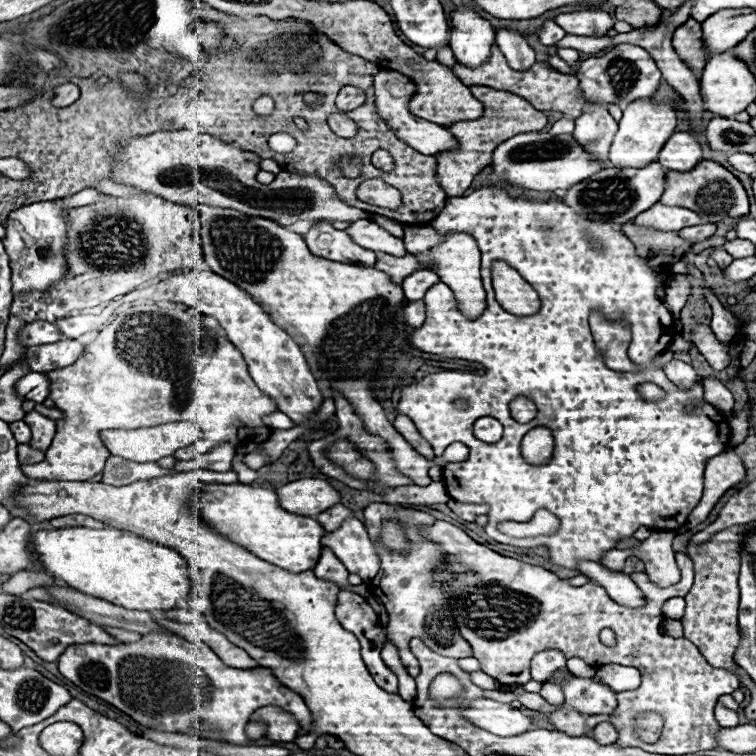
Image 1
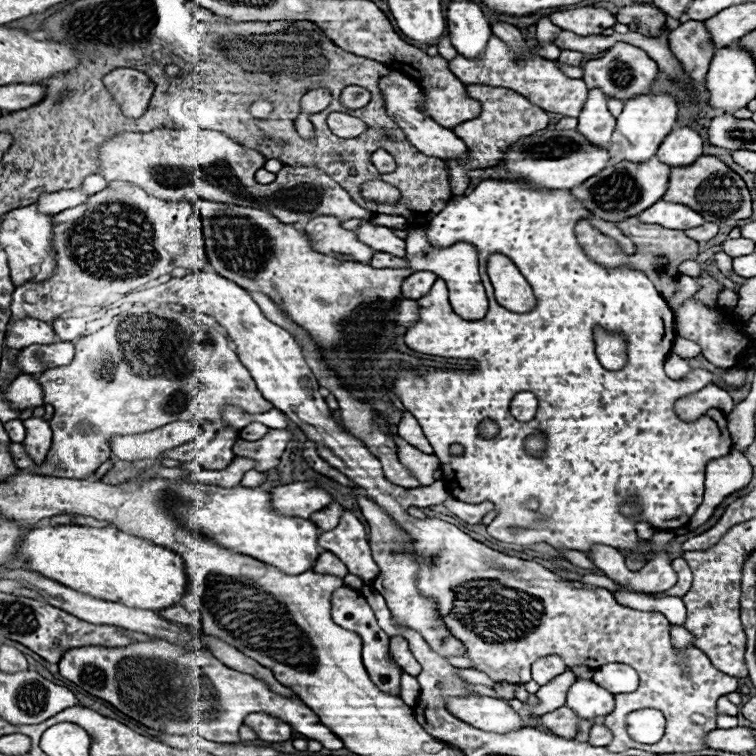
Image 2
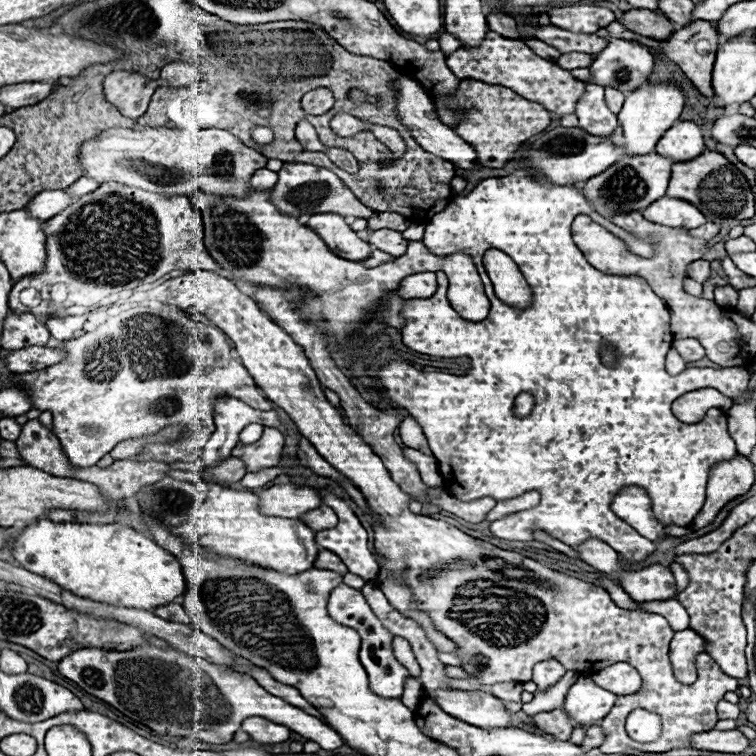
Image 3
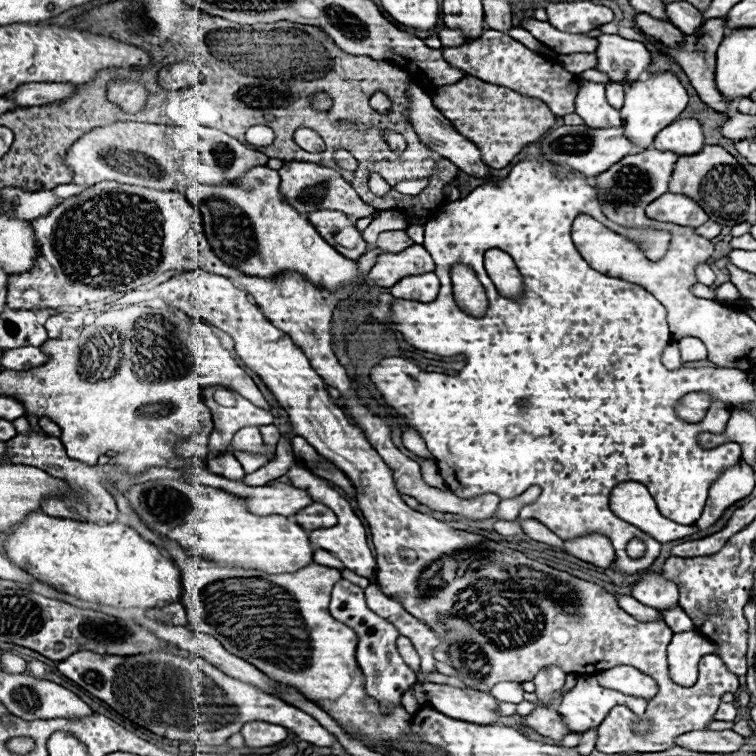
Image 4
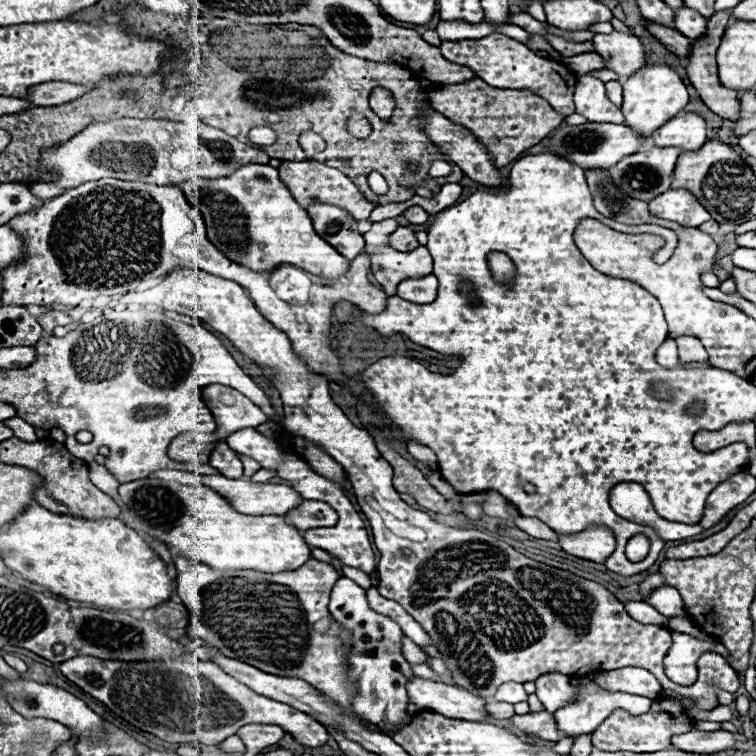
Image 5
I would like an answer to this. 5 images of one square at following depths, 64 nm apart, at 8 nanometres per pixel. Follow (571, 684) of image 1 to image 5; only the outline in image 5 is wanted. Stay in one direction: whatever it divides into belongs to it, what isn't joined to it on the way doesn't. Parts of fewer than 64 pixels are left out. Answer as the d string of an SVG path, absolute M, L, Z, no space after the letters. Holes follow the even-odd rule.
M580 678L578 692L580 692L578 702L572 702L572 704L568 704L568 706L554 712L554 720L556 720L558 730L564 736L572 736L572 738L582 736L582 734L592 734L614 710L626 710L630 716L642 716L650 710L652 702L654 702L654 700L644 698L644 696L622 694L622 692L604 692L604 690L596 688L596 684L592 684L592 680L588 680L588 678Z

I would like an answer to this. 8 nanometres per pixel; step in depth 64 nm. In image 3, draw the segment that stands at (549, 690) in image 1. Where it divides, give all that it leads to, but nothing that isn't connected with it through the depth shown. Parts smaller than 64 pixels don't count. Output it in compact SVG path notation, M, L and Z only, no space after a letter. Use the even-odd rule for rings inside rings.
M566 672L554 686L550 687L550 692L536 692L532 702L522 704L522 710L528 716L534 716L536 712L562 707L570 686L576 680L578 680L578 672Z

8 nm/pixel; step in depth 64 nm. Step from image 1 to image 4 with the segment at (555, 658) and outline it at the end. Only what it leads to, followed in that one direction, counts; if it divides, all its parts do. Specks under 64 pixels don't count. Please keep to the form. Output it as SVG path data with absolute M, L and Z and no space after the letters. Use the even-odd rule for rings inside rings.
M556 666L542 668L536 674L536 678L534 678L536 696L546 708L554 708L556 702L564 696L564 678L566 678L566 674Z

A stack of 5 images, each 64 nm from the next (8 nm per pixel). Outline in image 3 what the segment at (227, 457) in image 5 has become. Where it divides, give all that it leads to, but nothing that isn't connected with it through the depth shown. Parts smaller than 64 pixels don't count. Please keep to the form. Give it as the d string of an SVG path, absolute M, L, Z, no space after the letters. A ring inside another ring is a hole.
M226 458L220 462L220 466L210 466L204 470L202 478L206 482L217 484L233 484L239 482L246 474L246 466L238 458Z

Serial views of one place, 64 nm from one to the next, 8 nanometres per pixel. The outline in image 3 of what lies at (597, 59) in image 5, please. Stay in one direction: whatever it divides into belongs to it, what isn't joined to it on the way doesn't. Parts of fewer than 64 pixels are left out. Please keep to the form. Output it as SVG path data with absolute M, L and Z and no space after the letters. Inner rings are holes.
M570 52L570 54L562 54L556 62L558 62L562 68L566 68L566 70L588 68L588 66L590 66L590 62L592 62L592 56L582 54L582 52Z

